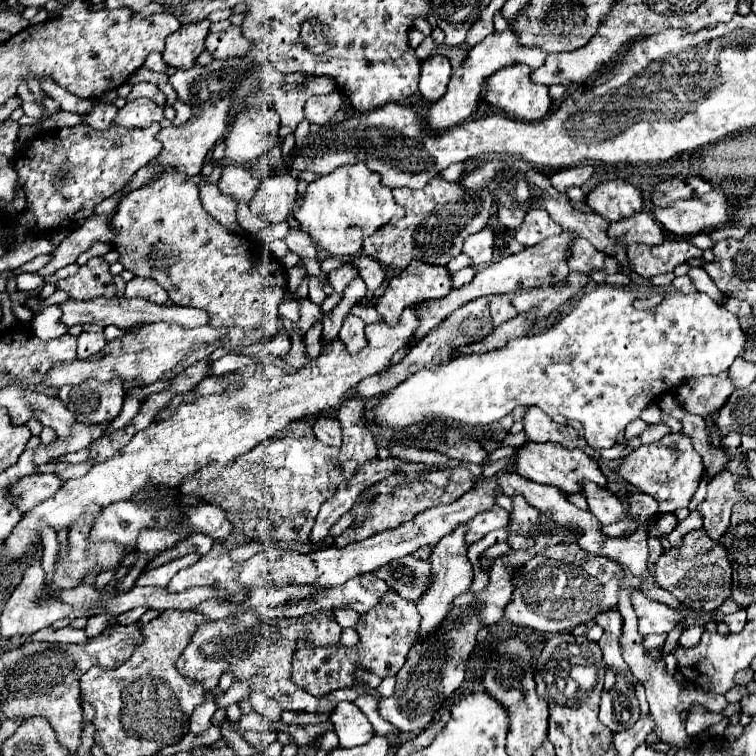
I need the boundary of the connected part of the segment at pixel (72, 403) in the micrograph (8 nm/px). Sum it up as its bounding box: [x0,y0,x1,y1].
[67,378,123,424]

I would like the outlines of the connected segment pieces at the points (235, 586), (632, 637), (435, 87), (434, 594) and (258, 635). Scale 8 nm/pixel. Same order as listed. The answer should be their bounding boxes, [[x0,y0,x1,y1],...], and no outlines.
[[167,540,251,602],[617,570,727,748],[419,56,451,102],[417,524,473,642],[177,608,379,714]]

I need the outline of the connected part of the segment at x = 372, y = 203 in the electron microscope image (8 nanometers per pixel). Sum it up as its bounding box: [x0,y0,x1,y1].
[293,162,399,256]

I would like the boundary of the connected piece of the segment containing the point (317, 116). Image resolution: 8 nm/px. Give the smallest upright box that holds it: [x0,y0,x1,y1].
[305,90,343,124]

